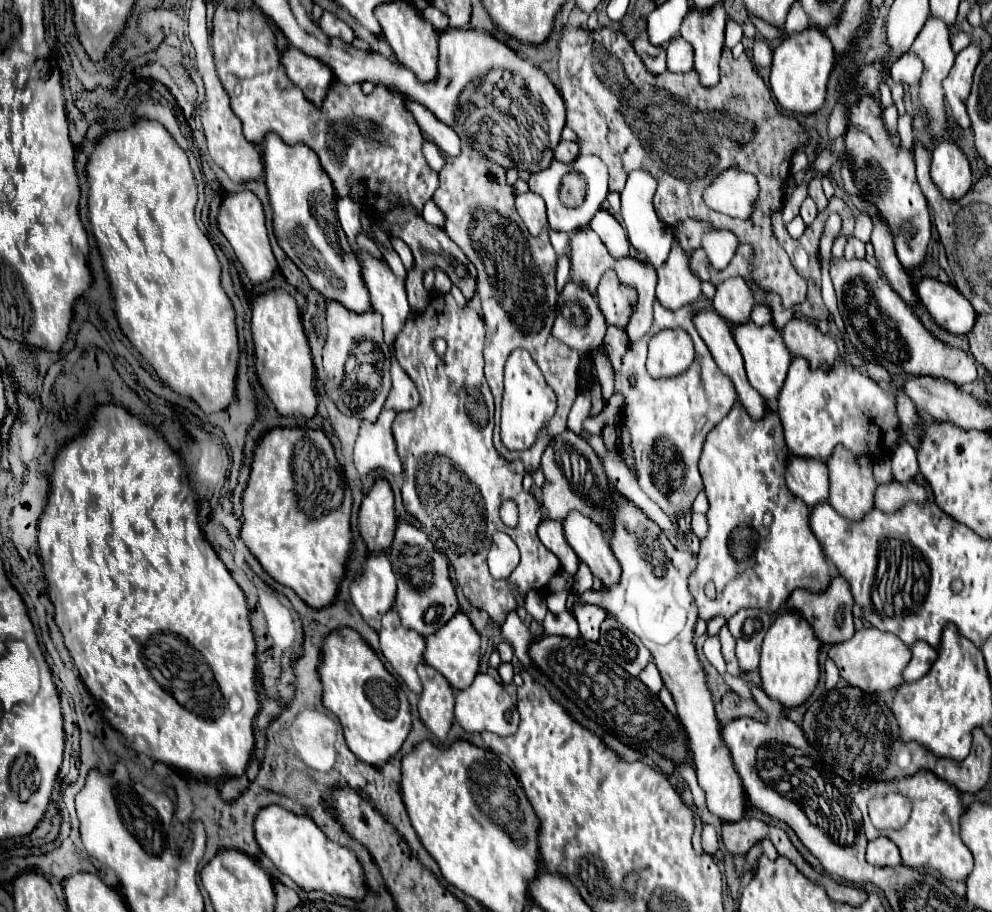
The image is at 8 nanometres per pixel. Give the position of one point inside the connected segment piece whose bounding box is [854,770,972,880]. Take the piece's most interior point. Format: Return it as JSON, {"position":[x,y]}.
{"position":[932,838]}

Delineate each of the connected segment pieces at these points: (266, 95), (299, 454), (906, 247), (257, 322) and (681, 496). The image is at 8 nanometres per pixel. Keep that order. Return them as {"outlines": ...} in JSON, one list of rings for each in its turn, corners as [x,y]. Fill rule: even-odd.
{"outlines":[[[[224,4],[214,12],[212,52],[246,140],[260,144],[268,132],[276,132],[288,144],[310,146],[330,176],[336,198],[350,196],[350,182],[360,180],[366,186],[364,208],[370,216],[378,216],[396,202],[420,210],[436,192],[438,174],[422,154],[424,140],[420,128],[396,90],[374,86],[370,94],[362,94],[360,84],[342,86],[334,80],[326,102],[322,102],[322,110],[314,110],[302,90],[288,80],[280,64],[280,52],[268,18],[262,12],[238,12]]],[[[274,428],[256,446],[248,486],[242,496],[244,524],[242,540],[258,558],[262,568],[278,582],[292,588],[310,608],[320,610],[334,602],[340,582],[344,580],[348,556],[354,550],[350,530],[352,494],[344,486],[344,474],[336,460],[334,448],[322,430]]],[[[864,96],[858,104],[850,106],[850,124],[846,132],[846,150],[850,152],[850,160],[854,166],[854,178],[858,188],[864,194],[864,200],[868,202],[868,210],[880,212],[892,226],[898,224],[914,224],[916,236],[908,238],[904,234],[898,234],[894,238],[896,242],[896,254],[904,266],[904,270],[912,270],[922,264],[928,252],[930,242],[930,212],[924,194],[920,192],[918,180],[916,180],[916,168],[912,150],[904,150],[902,146],[892,146],[890,136],[884,128],[882,120],[882,106],[872,96]]],[[[282,288],[270,290],[266,296],[254,296],[252,300],[254,320],[252,320],[252,338],[254,338],[254,358],[256,374],[266,390],[268,398],[282,416],[302,414],[314,418],[316,414],[316,392],[314,392],[314,362],[310,356],[310,346],[302,328],[300,310],[296,300]]],[[[704,294],[690,306],[682,306],[678,310],[668,310],[658,300],[654,300],[654,320],[650,332],[642,340],[628,344],[628,350],[622,358],[622,368],[614,372],[614,394],[620,394],[624,398],[622,418],[626,420],[630,432],[630,446],[634,452],[638,484],[670,520],[686,514],[692,508],[696,494],[704,488],[702,476],[698,472],[698,458],[704,438],[730,412],[738,398],[732,380],[716,366],[710,350],[694,328],[692,316],[702,310],[710,310],[710,300]],[[676,326],[688,330],[694,340],[694,364],[674,378],[654,380],[644,368],[646,344],[652,332]],[[630,374],[634,374],[636,386],[628,384]]]]}

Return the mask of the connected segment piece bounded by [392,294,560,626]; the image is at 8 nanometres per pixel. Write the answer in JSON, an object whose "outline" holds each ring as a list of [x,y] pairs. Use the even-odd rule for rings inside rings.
{"outline":[[[450,294],[436,296],[430,300],[428,308],[422,314],[410,314],[402,334],[396,338],[396,360],[412,378],[420,392],[420,404],[414,410],[400,412],[394,420],[392,434],[396,442],[398,456],[404,466],[404,484],[402,484],[402,500],[404,508],[422,524],[426,532],[432,534],[432,540],[438,548],[446,548],[446,556],[450,564],[454,564],[456,582],[462,588],[466,600],[474,606],[484,610],[490,620],[502,626],[508,612],[516,610],[524,604],[524,598],[530,590],[544,592],[552,576],[560,572],[558,558],[540,542],[536,536],[536,528],[542,522],[542,506],[534,498],[534,494],[524,492],[522,476],[524,466],[522,462],[506,462],[496,448],[492,446],[492,428],[494,428],[494,402],[490,388],[484,380],[484,358],[480,342],[480,322],[476,320],[476,312],[466,304],[460,308]],[[436,338],[444,338],[448,342],[448,350],[444,358],[432,360],[432,342]],[[504,500],[514,500],[518,504],[518,524],[514,528],[506,526],[500,516],[498,508]],[[494,532],[506,532],[520,548],[520,564],[506,580],[496,580],[490,576],[486,566],[486,556],[492,544]],[[514,584],[518,592],[512,592],[508,586]]]}

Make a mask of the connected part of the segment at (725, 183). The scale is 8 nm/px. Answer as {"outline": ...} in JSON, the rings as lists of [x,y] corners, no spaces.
{"outline":[[[726,170],[706,190],[704,202],[732,218],[750,218],[754,202],[758,200],[756,178],[748,172]]]}

